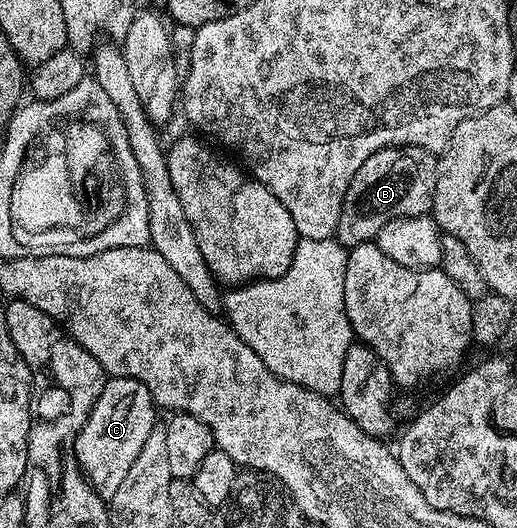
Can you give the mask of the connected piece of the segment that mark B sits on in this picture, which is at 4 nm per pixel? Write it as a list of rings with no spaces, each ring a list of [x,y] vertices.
[[[387,147],[366,157],[362,169],[354,173],[350,189],[346,189],[334,236],[336,242],[349,249],[371,243],[386,221],[429,214],[436,192],[437,162],[433,152],[421,147]]]

